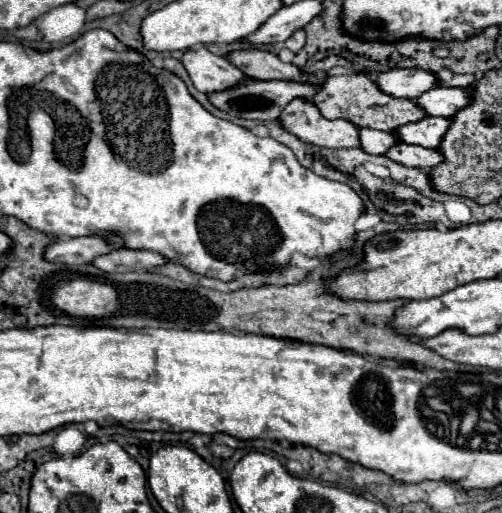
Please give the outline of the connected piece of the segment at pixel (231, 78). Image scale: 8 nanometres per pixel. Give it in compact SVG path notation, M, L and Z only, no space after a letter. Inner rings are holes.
M204 46L198 50L188 50L180 58L188 76L198 92L218 92L236 86L242 80L242 72L228 62L228 58L208 52Z

